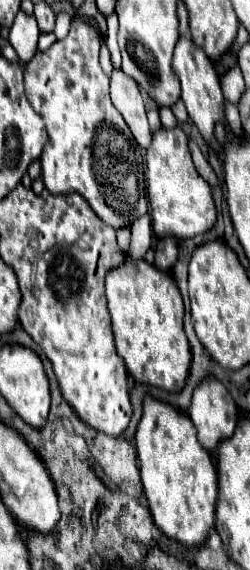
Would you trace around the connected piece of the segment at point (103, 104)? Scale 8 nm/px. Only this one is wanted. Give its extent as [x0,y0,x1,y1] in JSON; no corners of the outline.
[25,17,149,229]

